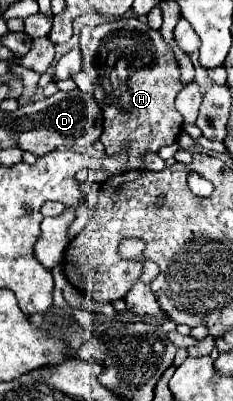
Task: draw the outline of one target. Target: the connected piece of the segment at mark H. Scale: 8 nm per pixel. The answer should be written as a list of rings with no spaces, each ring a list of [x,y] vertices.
[[[124,17],[80,31],[80,49],[84,55],[82,71],[94,83],[94,101],[104,115],[104,131],[100,141],[106,153],[118,153],[120,143],[130,143],[132,159],[128,169],[142,169],[144,151],[158,153],[164,145],[172,145],[182,131],[182,115],[174,107],[174,97],[182,89],[180,67],[172,47],[162,39],[160,31],[150,29],[138,17]]]

